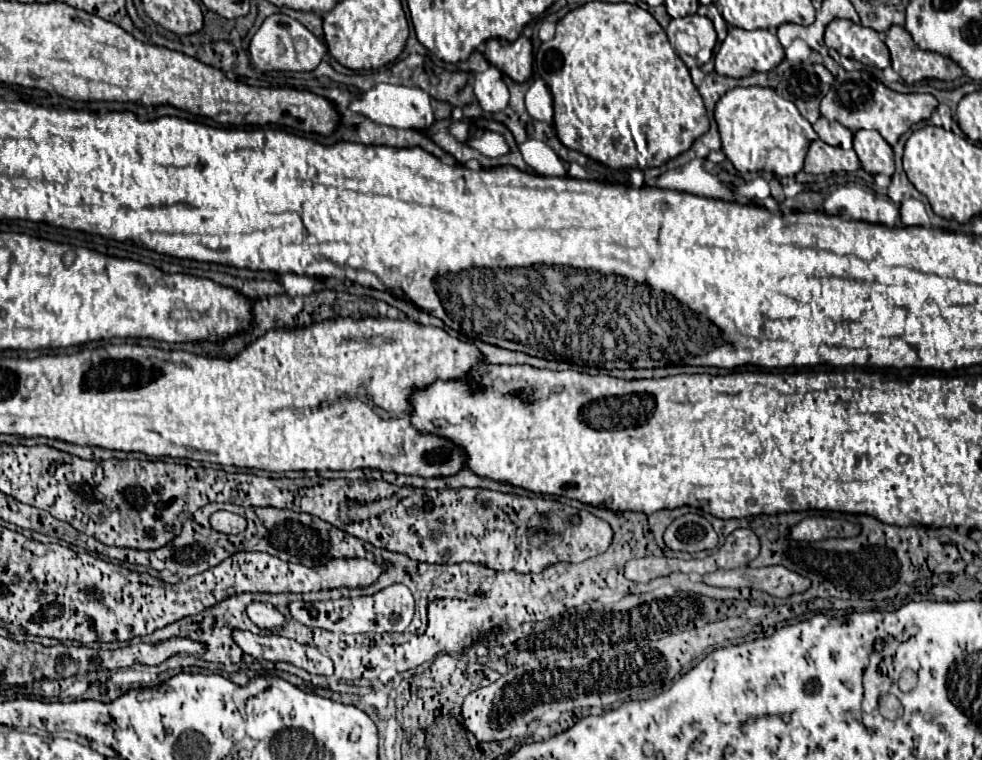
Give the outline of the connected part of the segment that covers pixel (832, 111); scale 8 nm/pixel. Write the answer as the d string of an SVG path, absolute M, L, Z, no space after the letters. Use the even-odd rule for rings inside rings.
M861 70L861 72L839 72L839 76L835 76L835 82L833 82L829 94L821 100L821 114L827 120L835 120L835 122L843 124L845 128L849 128L853 132L861 130L861 128L879 130L881 136L893 146L901 138L901 134L905 134L913 124L929 120L933 110L937 108L937 104L939 102L931 94L899 94L899 92L893 92L887 86L883 86L875 76L871 76L869 72Z

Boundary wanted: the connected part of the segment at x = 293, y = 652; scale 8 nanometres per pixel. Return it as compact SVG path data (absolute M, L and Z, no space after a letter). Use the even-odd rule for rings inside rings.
M231 630L233 642L249 656L263 660L283 660L311 674L333 674L333 662L329 656L321 654L315 646L299 644L295 640L283 638L279 634L251 634L247 630Z

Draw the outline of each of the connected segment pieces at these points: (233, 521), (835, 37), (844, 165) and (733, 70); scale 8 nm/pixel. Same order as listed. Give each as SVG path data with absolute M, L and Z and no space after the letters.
M219 510L211 516L211 526L217 530L217 532L223 532L223 534L239 534L239 532L245 532L245 518L239 516L239 514L233 514L233 512L227 512L227 510Z
M833 20L825 30L825 44L841 56L859 60L865 66L883 70L891 64L889 50L879 34L873 28L865 28L849 20Z
M815 140L805 158L805 172L827 174L827 172L853 172L857 170L859 158L853 150L833 148L821 140Z
M731 28L725 42L721 44L717 56L715 56L715 70L723 76L731 78L743 78L753 72L769 72L785 58L785 48L781 46L779 38L769 30L743 30L743 28Z

